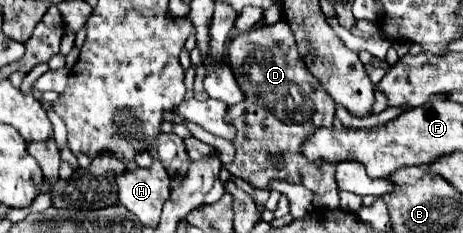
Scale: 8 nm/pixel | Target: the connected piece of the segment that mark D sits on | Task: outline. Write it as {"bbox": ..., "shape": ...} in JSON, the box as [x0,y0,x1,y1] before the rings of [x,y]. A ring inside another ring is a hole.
{"bbox":[223,19,339,209],"shape":[[[281,19],[275,25],[255,27],[251,31],[245,31],[239,37],[233,37],[229,41],[228,48],[229,67],[237,75],[239,87],[249,99],[245,103],[237,103],[229,107],[227,117],[237,127],[237,139],[233,141],[237,153],[235,153],[235,161],[223,167],[229,169],[233,175],[241,177],[243,181],[247,181],[249,185],[265,191],[271,191],[273,179],[313,187],[315,207],[337,209],[339,195],[337,195],[337,185],[335,189],[331,187],[333,179],[309,179],[305,173],[303,175],[295,173],[297,155],[299,155],[297,149],[301,147],[301,141],[309,137],[309,133],[313,133],[315,129],[321,127],[333,129],[335,103],[325,93],[321,83],[305,67],[301,55],[297,53],[295,37],[287,21]],[[285,113],[291,113],[291,119],[287,119]],[[273,153],[285,153],[285,169],[281,169],[281,173],[277,173],[277,169],[271,169],[269,165],[269,157],[273,157]]]}

